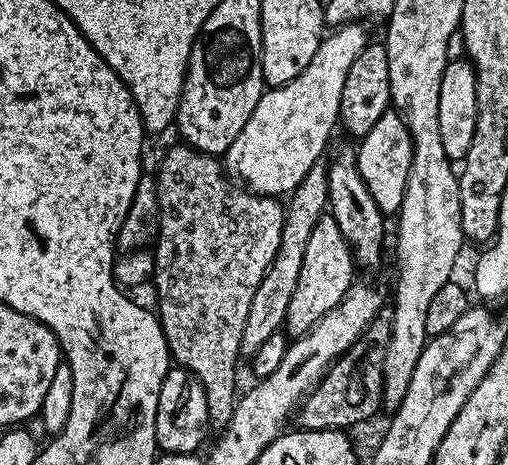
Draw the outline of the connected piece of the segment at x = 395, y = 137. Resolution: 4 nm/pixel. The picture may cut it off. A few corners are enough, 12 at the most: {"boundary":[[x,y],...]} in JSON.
{"boundary":[[386,111],[357,144],[372,201],[401,211],[412,165],[412,137]]}

